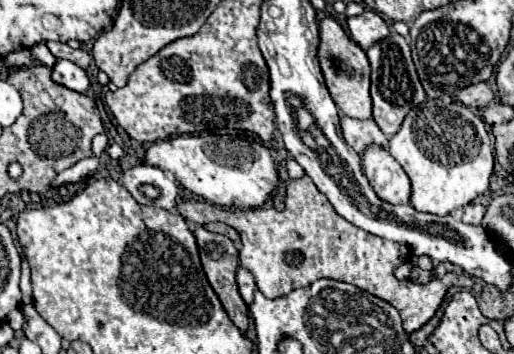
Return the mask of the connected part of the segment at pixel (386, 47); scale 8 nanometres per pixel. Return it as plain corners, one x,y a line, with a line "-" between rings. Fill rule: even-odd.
392,32
388,38
376,42
368,52
368,62
372,68
372,86
370,86
370,96
372,96
372,118
376,120
378,128
386,134
386,136
394,136
400,126
404,116
418,104
422,104
426,100
424,88
418,80
412,56
410,56
410,46
408,42

